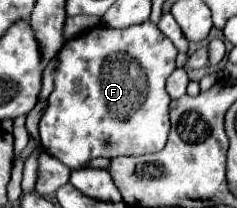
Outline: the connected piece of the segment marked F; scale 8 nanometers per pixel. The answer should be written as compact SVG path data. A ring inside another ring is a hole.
M149 20L131 28L113 30L95 26L77 38L71 38L59 50L59 66L55 72L55 88L49 96L49 106L39 122L43 150L71 170L85 166L93 158L141 156L161 152L169 136L169 102L165 80L175 70L177 48Z

